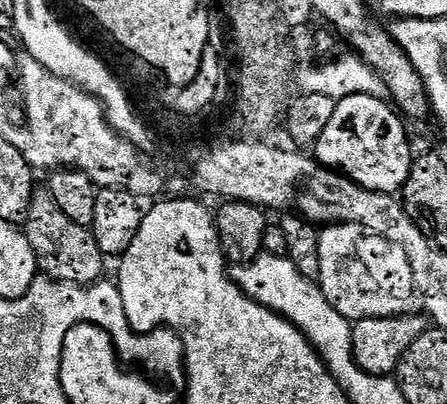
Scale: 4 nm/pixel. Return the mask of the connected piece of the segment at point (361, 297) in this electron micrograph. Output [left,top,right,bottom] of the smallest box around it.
[317,221,417,320]

